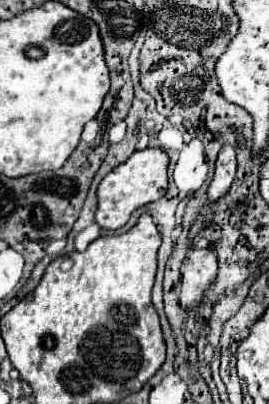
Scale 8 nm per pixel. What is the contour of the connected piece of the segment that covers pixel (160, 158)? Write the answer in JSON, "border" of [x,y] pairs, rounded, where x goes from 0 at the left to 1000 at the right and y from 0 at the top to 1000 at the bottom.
{"border":[[[539,366],[494,376],[457,406],[420,416],[361,465],[353,550],[390,569],[435,569],[465,559],[494,520],[591,495],[621,475],[621,406],[628,386],[599,366]]]}

